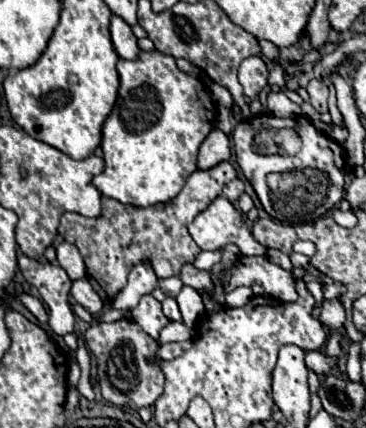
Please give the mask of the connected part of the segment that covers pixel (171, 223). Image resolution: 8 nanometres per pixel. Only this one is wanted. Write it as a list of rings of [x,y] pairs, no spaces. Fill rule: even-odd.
[[[221,161],[211,169],[197,169],[195,173],[191,173],[181,193],[167,203],[157,203],[151,207],[133,207],[103,197],[103,215],[97,219],[83,217],[79,213],[63,213],[59,235],[79,249],[87,267],[87,281],[93,285],[93,289],[105,303],[111,303],[119,289],[123,289],[123,285],[127,283],[127,275],[133,265],[147,261],[151,263],[151,269],[155,269],[155,275],[161,279],[179,275],[183,263],[195,261],[201,249],[195,245],[187,231],[189,219],[207,209],[209,203],[221,195],[223,185],[235,177],[237,173],[231,163]]]

